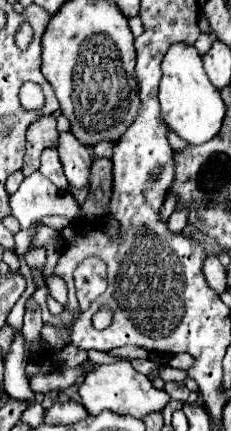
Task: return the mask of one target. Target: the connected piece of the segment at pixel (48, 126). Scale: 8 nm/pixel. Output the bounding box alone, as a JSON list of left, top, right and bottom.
[23,116,59,176]

